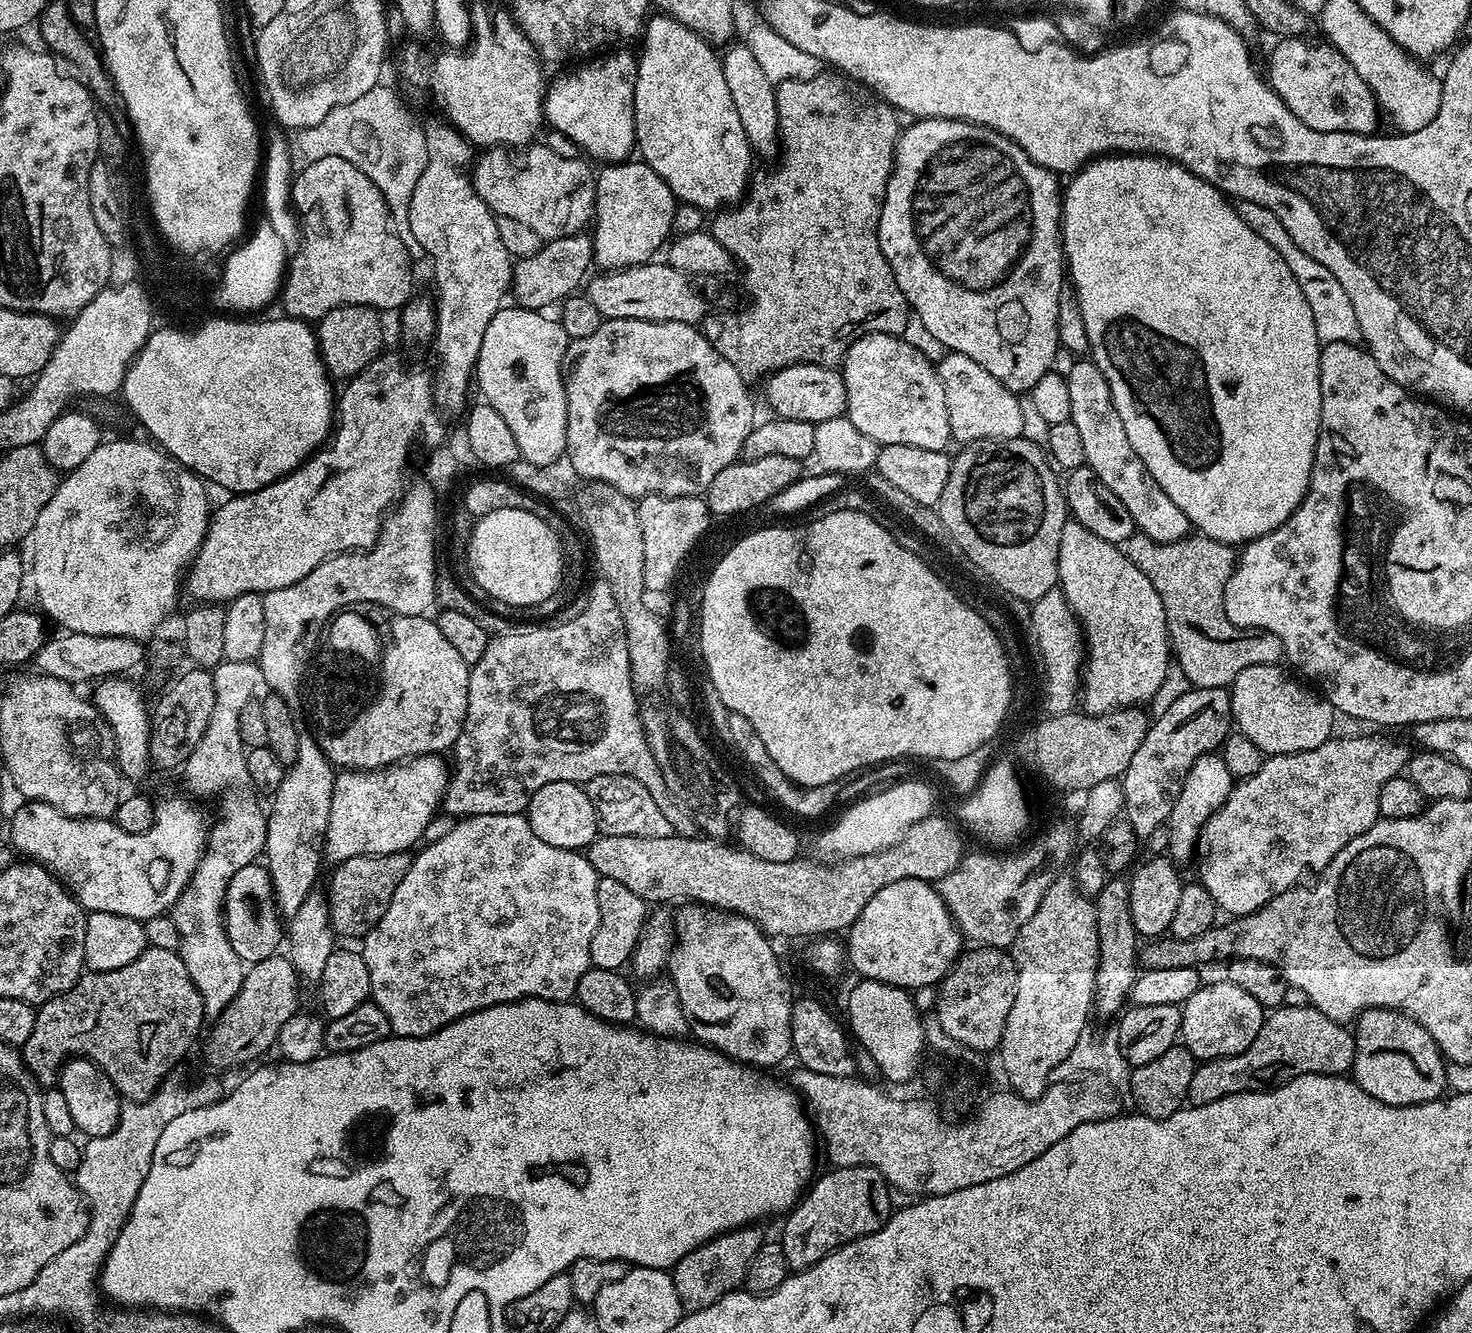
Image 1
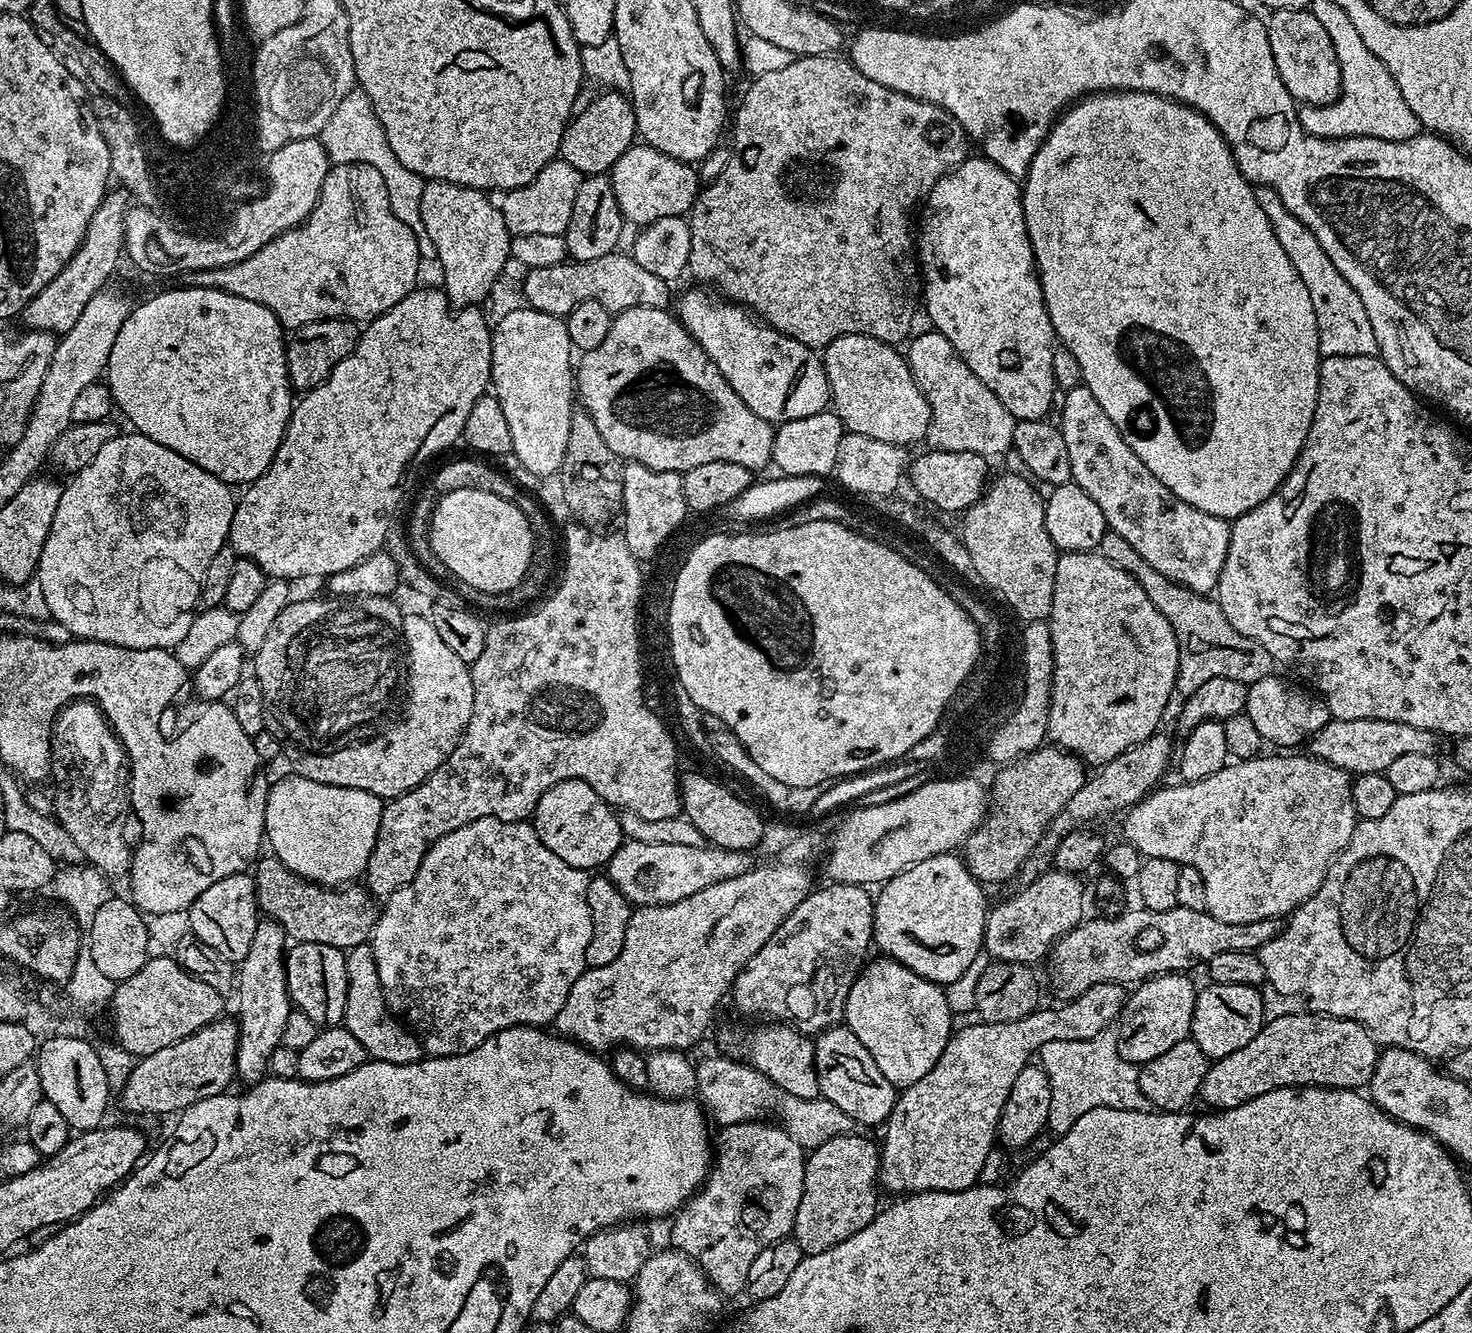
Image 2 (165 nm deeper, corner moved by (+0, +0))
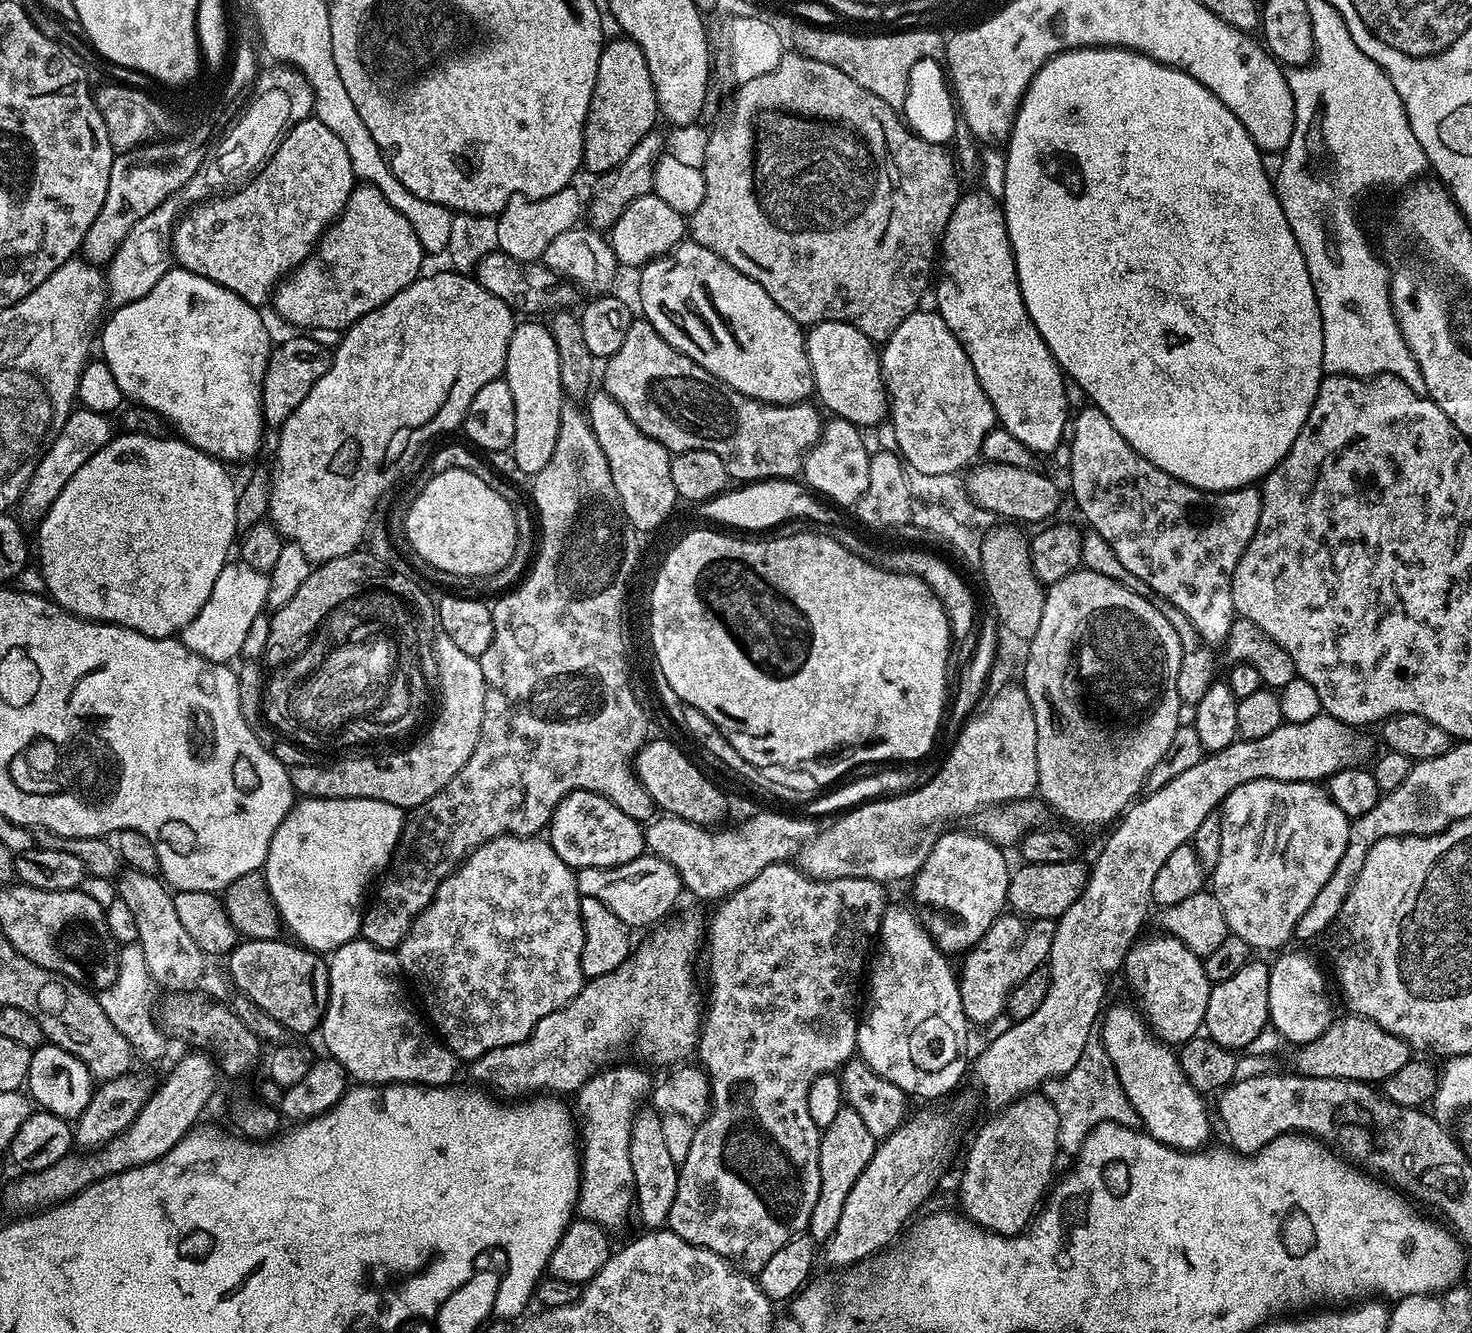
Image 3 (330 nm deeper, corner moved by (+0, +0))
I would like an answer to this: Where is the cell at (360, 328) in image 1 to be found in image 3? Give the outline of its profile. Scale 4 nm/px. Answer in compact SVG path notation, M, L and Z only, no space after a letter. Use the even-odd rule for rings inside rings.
M292 334L289 340L284 340L275 345L272 355L268 357L266 374L262 382L262 410L264 422L268 426L279 426L298 410L302 398L314 390L314 382L322 378L328 369L330 359L329 349L324 349L316 340L311 340L308 334Z

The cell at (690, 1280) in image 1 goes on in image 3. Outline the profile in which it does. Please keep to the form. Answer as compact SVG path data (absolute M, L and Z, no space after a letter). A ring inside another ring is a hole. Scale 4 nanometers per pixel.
M781 862L766 866L758 878L746 882L737 892L721 899L715 905L716 913L712 921L706 924L706 960L708 956L708 976L712 979L712 989L707 989L706 1011L702 1017L700 1043L698 1045L699 1063L708 1074L712 1087L712 1108L708 1117L697 1127L694 1143L690 1145L690 1154L686 1162L679 1165L678 1194L674 1194L674 1206L670 1206L667 1227L678 1238L706 1250L714 1250L725 1256L742 1272L759 1274L762 1266L770 1262L770 1257L777 1250L782 1250L792 1236L799 1236L807 1229L810 1214L818 1206L818 1194L822 1190L822 1170L820 1169L820 1138L822 1130L810 1118L810 1090L820 1076L826 1076L843 1069L849 1060L857 1055L856 1039L861 1017L856 1016L856 1007L861 1007L860 979L865 979L864 959L868 956L868 947L880 935L880 923L884 917L886 899L885 885L866 878L834 878L833 880L815 880L801 872L792 862Z

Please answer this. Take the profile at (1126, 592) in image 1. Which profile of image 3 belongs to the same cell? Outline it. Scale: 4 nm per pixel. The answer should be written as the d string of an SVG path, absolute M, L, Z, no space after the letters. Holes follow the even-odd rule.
M1081 567L1066 574L1066 578L1047 585L1042 626L1038 626L1038 634L1034 634L1028 644L1029 661L1026 662L1022 687L1030 698L1030 706L1034 706L1034 722L1038 726L1039 795L1055 815L1057 812L1058 815L1065 816L1069 825L1077 824L1080 828L1100 828L1108 823L1111 825L1145 791L1148 775L1158 766L1158 762L1162 762L1164 757L1171 753L1176 731L1182 726L1182 701L1178 694L1178 670L1182 670L1182 642L1174 626L1170 626L1166 614L1162 614L1162 610L1155 608L1142 594L1134 594L1134 590L1122 586L1114 578L1106 578L1106 574L1098 574Z

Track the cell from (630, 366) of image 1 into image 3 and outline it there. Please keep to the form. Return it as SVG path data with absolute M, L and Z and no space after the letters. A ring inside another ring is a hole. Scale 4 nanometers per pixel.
M643 318L633 319L630 331L626 334L626 339L622 342L618 354L607 357L605 364L608 365L604 368L603 391L610 393L614 398L614 402L618 402L618 406L622 406L622 410L626 410L630 422L634 422L634 426L638 426L638 430L642 430L642 434L654 438L659 444L666 446L668 451L673 454L685 452L686 450L698 450L699 448L710 450L710 454L718 454L718 458L722 458L728 463L728 475L733 481L755 482L799 477L804 466L805 454L819 442L822 429L822 419L820 420L821 409L815 403L813 403L814 405L812 405L812 402L805 402L803 404L763 404L761 400L744 396L738 390L731 388L726 382L714 378L714 374L710 374L710 370L698 366L698 362L694 362L686 354L674 350L674 346L670 346L670 342L666 342L666 338L662 338L662 334L658 334L658 330L654 330L654 326L650 326L647 320Z

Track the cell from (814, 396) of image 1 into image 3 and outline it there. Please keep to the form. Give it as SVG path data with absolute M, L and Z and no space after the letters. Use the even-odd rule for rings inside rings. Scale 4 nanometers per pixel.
M691 238L685 239L669 255L645 264L639 269L638 276L643 319L654 326L674 350L710 370L714 378L763 404L803 404L813 395L816 383L808 357L805 329L790 318L790 314L786 314L786 310L782 310L782 306L778 306L754 278L742 274L742 270L734 270L734 266L714 254L714 250L706 250L706 246L695 244Z

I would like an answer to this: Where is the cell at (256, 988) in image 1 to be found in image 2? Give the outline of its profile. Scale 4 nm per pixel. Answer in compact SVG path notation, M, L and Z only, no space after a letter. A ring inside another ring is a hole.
M228 1019L210 1022L193 1036L182 1038L162 1050L154 1050L149 1056L139 1057L131 1065L124 1082L125 1106L132 1112L164 1116L167 1112L179 1114L206 1098L227 1093L228 1083L236 1080L236 1051L240 1037L239 1023Z

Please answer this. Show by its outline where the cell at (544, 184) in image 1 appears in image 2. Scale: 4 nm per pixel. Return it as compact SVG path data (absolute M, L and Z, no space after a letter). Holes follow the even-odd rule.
M559 158L552 160L526 186L514 188L503 193L498 207L504 216L508 231L513 236L522 234L558 234L563 236L570 226L570 218L574 214L574 198L578 198L578 186L582 173L574 170L570 162Z

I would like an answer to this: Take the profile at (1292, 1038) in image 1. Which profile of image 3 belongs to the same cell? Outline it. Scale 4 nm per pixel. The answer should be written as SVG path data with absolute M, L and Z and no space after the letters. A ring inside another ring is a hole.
M1344 1014L1344 1017L1333 1019L1327 1030L1314 1041L1301 1044L1295 1049L1295 1071L1301 1076L1313 1076L1314 1078L1342 1078L1343 1080L1362 1080L1365 1082L1382 1082L1390 1078L1390 1074L1396 1073L1410 1058L1410 1049L1405 1040L1399 1040L1394 1034L1382 1030L1372 1020L1361 1016Z

